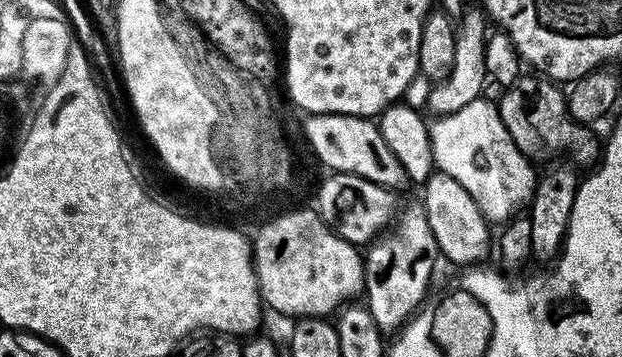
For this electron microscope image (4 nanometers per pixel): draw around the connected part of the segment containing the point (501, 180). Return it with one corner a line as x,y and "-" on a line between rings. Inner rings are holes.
481,97
451,115
437,116
429,124
434,166
448,177
456,177
476,201
491,224
502,225
527,206
534,197
535,164
512,141
498,112
497,102

